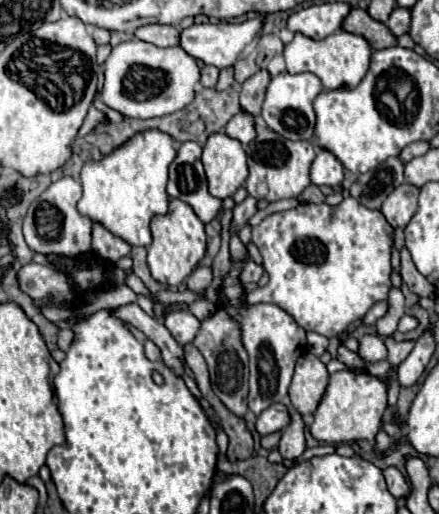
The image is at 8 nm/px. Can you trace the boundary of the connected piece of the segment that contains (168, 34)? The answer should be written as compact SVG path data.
M161 23L139 27L135 31L135 37L157 47L171 47L179 43L179 31L173 29L171 25L161 25Z

